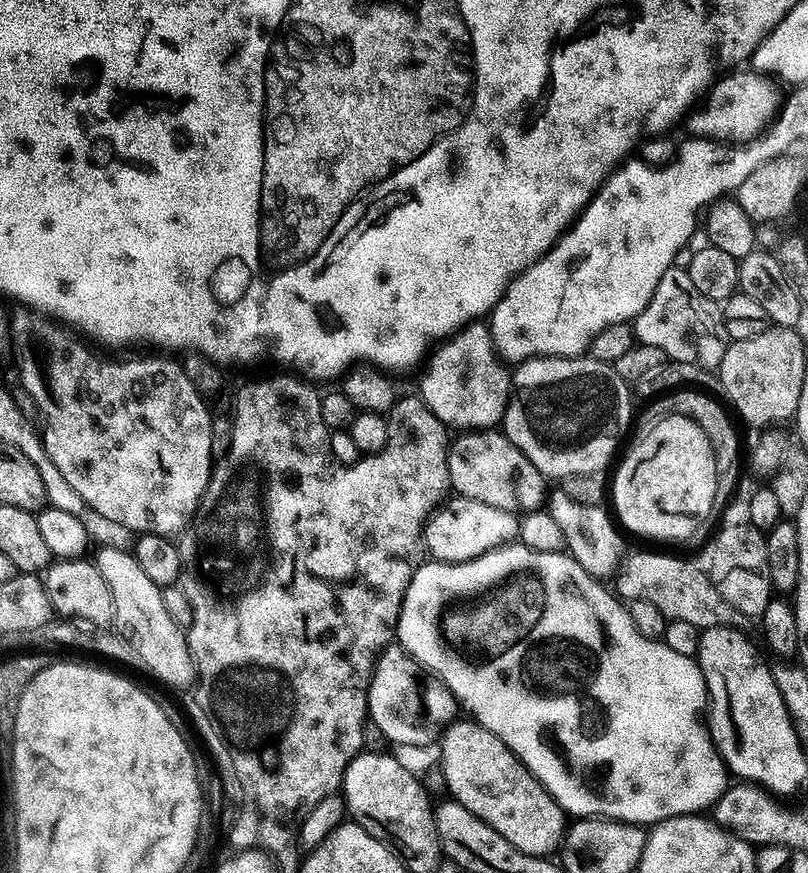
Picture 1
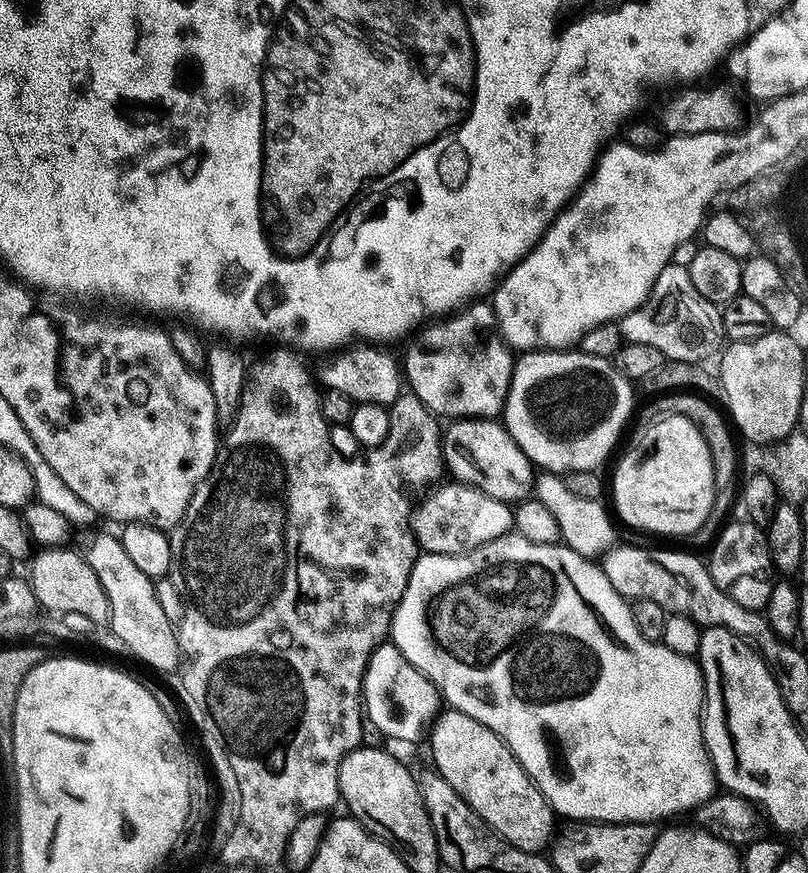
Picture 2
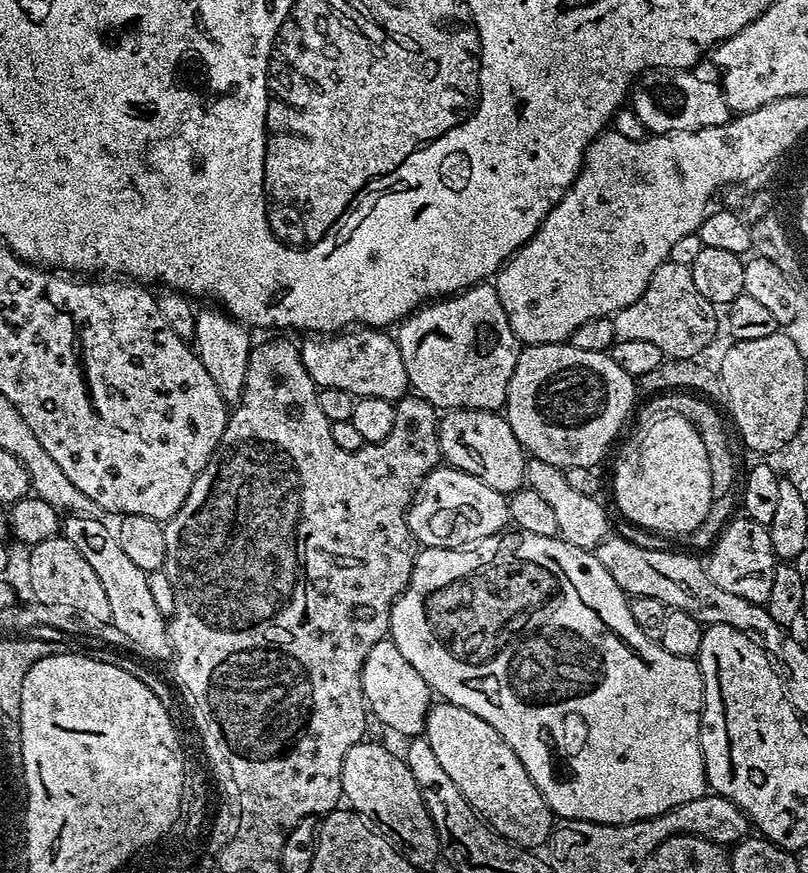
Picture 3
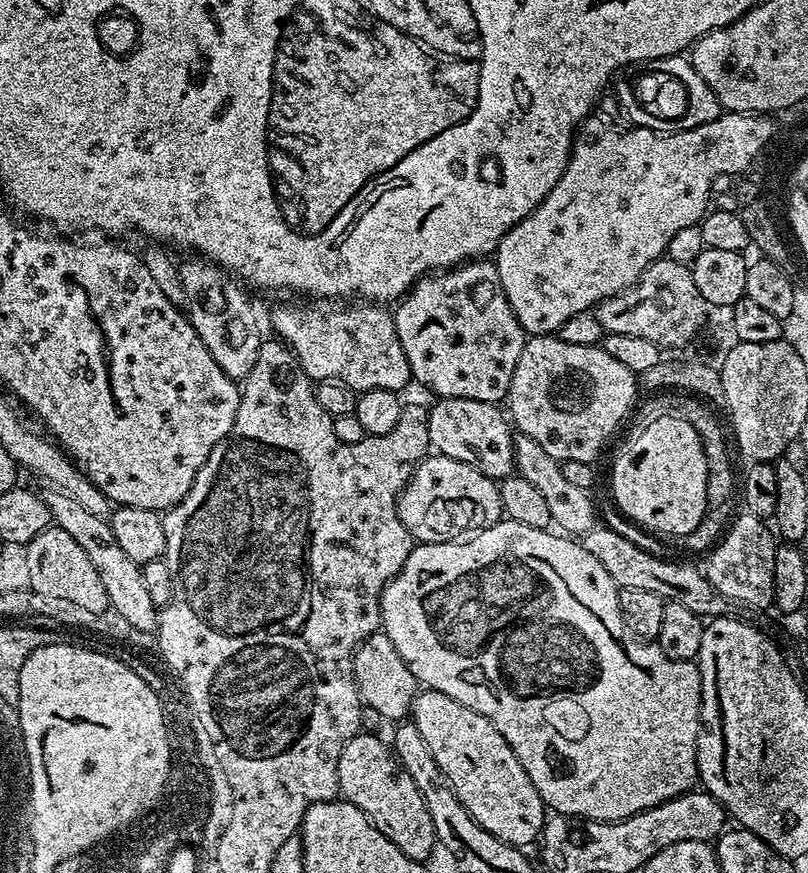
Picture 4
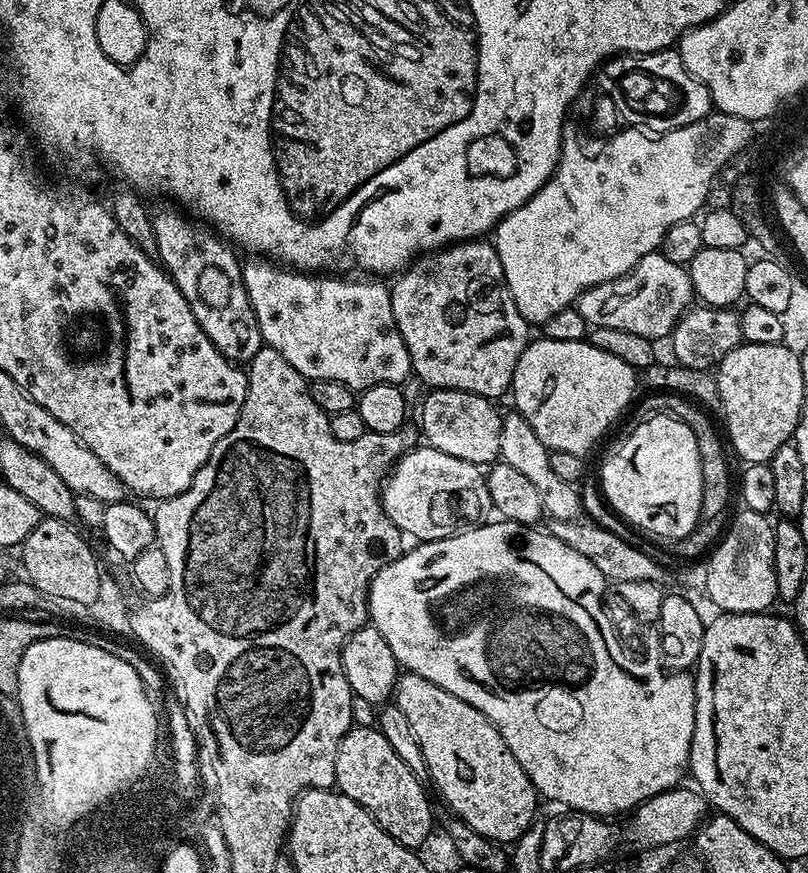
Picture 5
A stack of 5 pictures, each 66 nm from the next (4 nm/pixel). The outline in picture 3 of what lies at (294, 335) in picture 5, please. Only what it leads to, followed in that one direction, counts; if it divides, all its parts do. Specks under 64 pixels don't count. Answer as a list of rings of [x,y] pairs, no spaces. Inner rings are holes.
[[[356,326],[327,338],[308,338],[305,344],[299,345],[300,360],[320,388],[337,388],[357,398],[382,398],[395,402],[402,399],[410,385],[400,347],[388,334],[379,328]]]

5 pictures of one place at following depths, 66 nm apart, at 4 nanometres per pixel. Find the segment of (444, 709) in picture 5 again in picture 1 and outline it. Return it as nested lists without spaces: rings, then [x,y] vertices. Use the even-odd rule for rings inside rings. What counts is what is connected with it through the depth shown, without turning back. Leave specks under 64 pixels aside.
[[[471,719],[462,720],[449,724],[438,744],[440,760],[444,763],[444,780],[452,795],[449,797],[466,806],[470,814],[482,818],[486,826],[498,830],[498,834],[502,834],[510,846],[522,850],[522,854],[551,857],[564,842],[564,809],[508,749],[502,738],[490,734],[490,730]]]

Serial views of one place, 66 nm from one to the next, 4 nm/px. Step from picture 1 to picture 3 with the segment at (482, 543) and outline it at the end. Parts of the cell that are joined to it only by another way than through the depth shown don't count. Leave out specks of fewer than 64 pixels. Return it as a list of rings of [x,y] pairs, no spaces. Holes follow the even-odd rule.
[[[451,466],[433,468],[408,506],[408,528],[412,531],[413,541],[424,548],[467,548],[482,538],[505,531],[508,523],[508,496],[498,490],[490,490],[486,482]]]

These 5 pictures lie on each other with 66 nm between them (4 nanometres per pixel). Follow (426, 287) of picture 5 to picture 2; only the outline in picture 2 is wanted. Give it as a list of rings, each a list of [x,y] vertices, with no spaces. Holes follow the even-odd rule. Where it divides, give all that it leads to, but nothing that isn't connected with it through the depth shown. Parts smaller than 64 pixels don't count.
[[[474,302],[465,310],[427,328],[430,329],[419,333],[420,344],[414,345],[408,357],[402,360],[407,387],[440,418],[499,417],[508,398],[514,356],[497,329],[496,309],[488,302]]]

